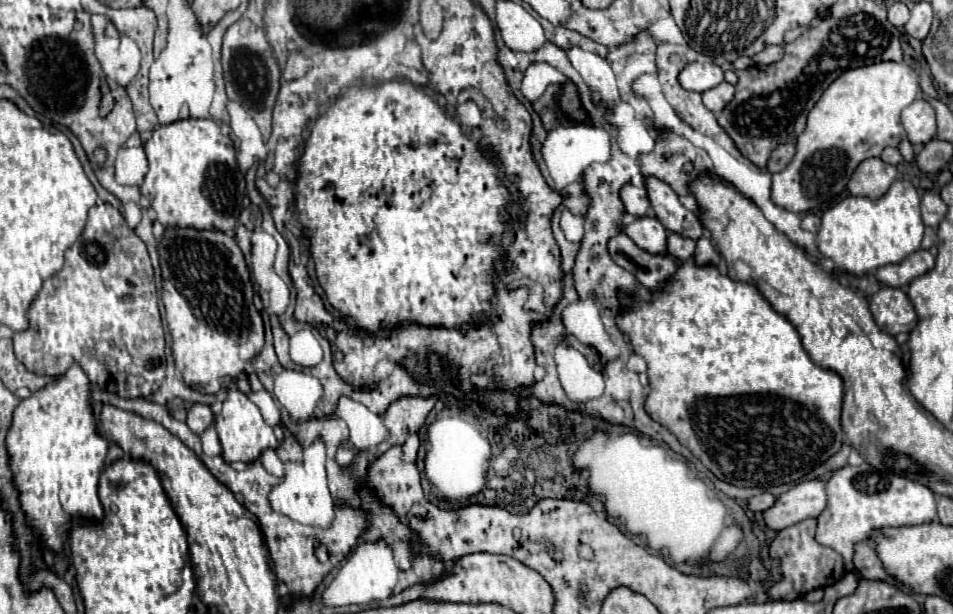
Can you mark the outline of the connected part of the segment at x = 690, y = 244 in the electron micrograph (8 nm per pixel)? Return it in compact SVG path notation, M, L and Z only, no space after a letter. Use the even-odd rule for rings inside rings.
M673 231L667 233L667 253L671 257L677 257L679 261L685 261L685 259L693 257L693 251L695 251L695 241L693 239L683 237L679 233L673 233Z

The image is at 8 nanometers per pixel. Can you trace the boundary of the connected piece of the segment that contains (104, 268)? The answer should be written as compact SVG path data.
M99 203L89 211L83 235L65 253L65 267L43 283L27 317L29 329L13 333L13 345L17 359L31 373L63 377L73 363L79 363L93 385L117 393L123 399L149 397L165 379L165 335L151 259L145 243L127 227L123 215L109 203L107 207L105 203Z

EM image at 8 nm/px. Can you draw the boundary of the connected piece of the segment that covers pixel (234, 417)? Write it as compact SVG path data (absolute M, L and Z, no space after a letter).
M229 389L227 399L223 403L223 409L215 417L215 431L219 433L221 447L223 447L223 459L227 463L235 463L235 461L253 463L261 457L261 453L265 449L279 447L279 441L273 433L273 427L263 421L259 407L253 401L249 401L249 397L245 393L241 393L239 389Z

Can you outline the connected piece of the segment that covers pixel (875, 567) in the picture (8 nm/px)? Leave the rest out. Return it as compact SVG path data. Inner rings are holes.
M861 541L853 547L853 567L855 571L863 577L863 579L871 579L871 581L883 581L889 575L885 573L879 557L875 555L871 543Z

